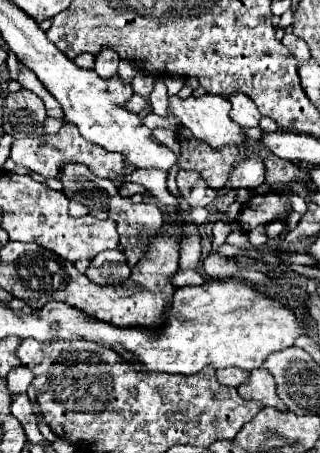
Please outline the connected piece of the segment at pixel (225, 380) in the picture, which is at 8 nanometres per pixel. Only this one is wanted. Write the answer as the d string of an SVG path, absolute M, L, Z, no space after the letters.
M220 368L216 370L216 378L222 386L240 386L246 380L246 370L238 370L238 368Z

